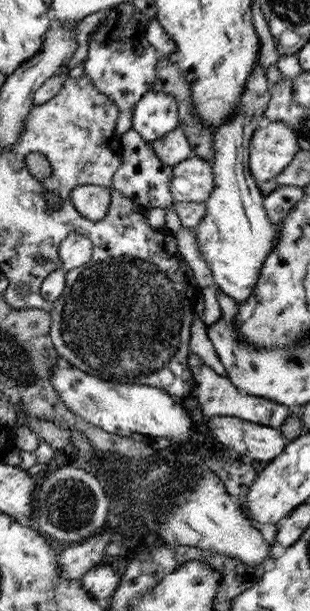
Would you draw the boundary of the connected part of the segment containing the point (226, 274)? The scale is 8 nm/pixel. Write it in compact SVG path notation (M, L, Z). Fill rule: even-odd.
M261 54L254 72L247 80L241 102L235 116L215 132L213 155L210 160L214 166L214 190L204 202L207 206L203 220L195 227L195 242L199 254L213 274L221 291L235 299L236 304L250 300L267 257L276 245L276 231L263 204L265 199L250 170L250 142L254 133L265 121L266 110L270 106L270 83L261 62Z

